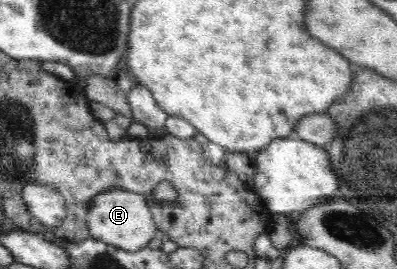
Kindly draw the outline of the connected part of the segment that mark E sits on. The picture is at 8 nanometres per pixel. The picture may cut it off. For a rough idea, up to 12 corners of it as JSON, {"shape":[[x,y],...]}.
{"shape":[[94,196],[90,236],[128,252],[158,236],[147,198]]}

